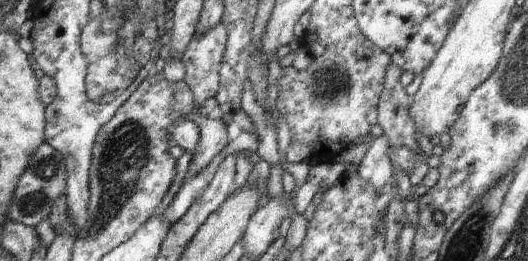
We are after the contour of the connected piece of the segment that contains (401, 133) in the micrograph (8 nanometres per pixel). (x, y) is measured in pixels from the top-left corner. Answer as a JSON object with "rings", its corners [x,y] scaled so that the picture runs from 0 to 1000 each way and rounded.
{"rings":[[[750,245],[731,253],[725,349],[714,406],[714,471],[735,525],[737,559],[752,571],[765,559],[765,521],[775,506],[777,444],[775,414],[786,387],[773,364],[758,322],[756,299],[763,268]]]}

